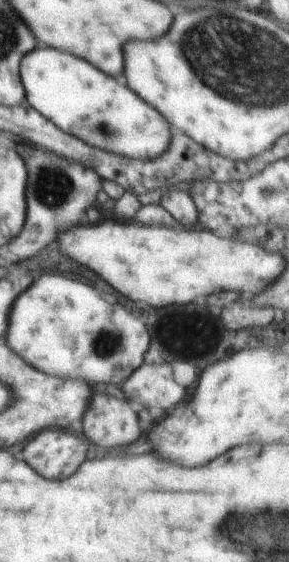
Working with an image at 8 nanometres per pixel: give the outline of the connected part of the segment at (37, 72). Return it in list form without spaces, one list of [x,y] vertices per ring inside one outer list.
[[[39,45],[21,59],[19,75],[25,88],[26,105],[61,131],[93,147],[129,159],[155,159],[171,145],[173,129],[169,121],[127,85],[115,83],[113,77],[101,73],[85,59]]]

